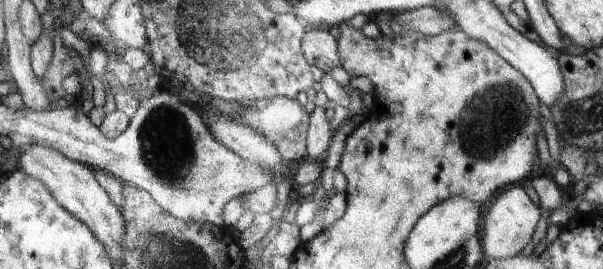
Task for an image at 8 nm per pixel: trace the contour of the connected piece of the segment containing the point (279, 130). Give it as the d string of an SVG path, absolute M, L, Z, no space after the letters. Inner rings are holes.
M273 97L273 99L259 101L253 105L253 115L251 115L251 126L269 138L280 153L281 159L285 161L303 162L307 161L308 153L308 133L312 125L312 113L305 109L297 98Z

